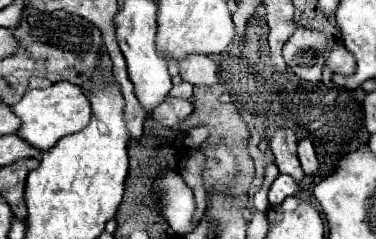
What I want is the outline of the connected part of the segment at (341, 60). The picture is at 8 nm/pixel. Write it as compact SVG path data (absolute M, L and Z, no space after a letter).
M333 47L333 51L329 53L329 59L327 59L327 67L339 75L353 75L353 71L357 69L357 63L355 63L353 55L349 55L349 51L345 51L345 47Z

